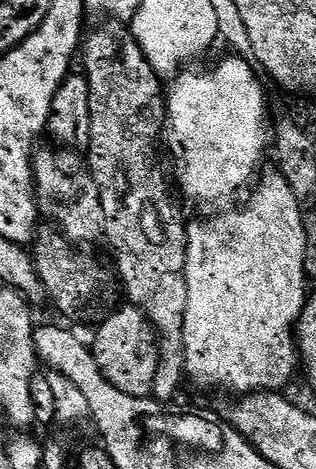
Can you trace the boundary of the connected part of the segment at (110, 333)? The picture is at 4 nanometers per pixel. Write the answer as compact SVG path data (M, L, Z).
M124 306L106 317L105 324L97 331L97 336L91 339L91 350L95 361L99 361L103 377L107 377L107 381L115 385L115 389L131 397L148 399L155 385L155 369L159 369L161 356L161 351L153 351L153 346L158 343L157 332L138 307Z

